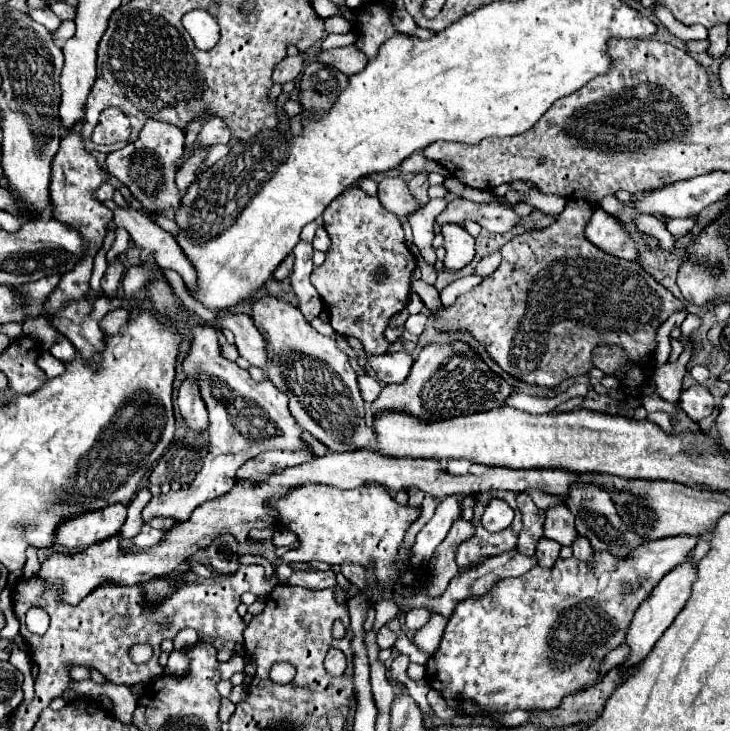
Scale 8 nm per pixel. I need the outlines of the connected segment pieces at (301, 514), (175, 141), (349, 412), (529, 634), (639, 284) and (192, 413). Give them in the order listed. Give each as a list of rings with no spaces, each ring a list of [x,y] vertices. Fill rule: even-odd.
[[[307,484],[303,488],[293,488],[283,500],[273,502],[271,506],[275,506],[279,512],[281,526],[295,532],[300,541],[300,546],[291,551],[291,557],[283,555],[272,564],[275,571],[284,561],[307,563],[323,560],[327,564],[353,562],[363,568],[367,568],[367,564],[375,564],[377,582],[391,592],[403,587],[421,588],[426,584],[428,567],[413,568],[411,550],[407,560],[397,560],[405,532],[419,518],[421,508],[397,504],[383,486],[365,484],[355,490],[339,490],[323,484]],[[409,571],[411,576],[405,574]]]
[[[149,120],[141,130],[139,138],[131,146],[107,154],[105,160],[107,172],[117,180],[121,180],[123,184],[127,184],[127,188],[139,200],[145,212],[165,210],[165,208],[175,210],[179,208],[179,200],[181,200],[175,188],[175,174],[177,174],[175,160],[179,160],[183,154],[183,142],[185,142],[185,134],[177,126]]]
[[[273,296],[255,300],[251,318],[267,344],[269,380],[287,394],[295,420],[331,452],[375,446],[375,432],[365,422],[365,402],[357,386],[357,374],[335,338],[321,336],[303,318],[299,308]]]
[[[669,536],[641,544],[629,558],[615,558],[609,552],[595,552],[593,562],[559,558],[553,568],[535,566],[519,578],[497,582],[487,596],[457,604],[445,626],[439,650],[427,662],[425,680],[431,688],[439,690],[449,704],[457,706],[461,706],[461,696],[469,696],[489,712],[557,708],[563,696],[595,684],[603,656],[623,644],[627,626],[639,604],[667,572],[685,562],[697,542],[699,538],[695,536]],[[625,586],[631,590],[625,592]]]
[[[569,200],[553,226],[525,232],[509,240],[501,248],[501,266],[477,288],[461,294],[453,306],[443,306],[435,286],[425,284],[423,280],[413,282],[411,290],[417,292],[423,304],[435,314],[435,330],[469,332],[473,338],[483,342],[491,360],[497,362],[503,372],[525,384],[555,388],[569,376],[587,374],[593,368],[591,350],[599,344],[619,344],[627,350],[631,360],[639,360],[655,350],[655,330],[673,312],[685,310],[685,306],[667,288],[657,284],[655,278],[637,262],[609,256],[585,238],[585,224],[591,220],[595,210],[597,208],[591,208],[585,200]]]
[[[185,378],[179,388],[179,410],[189,428],[197,434],[207,430],[207,410],[203,404],[203,398],[199,396],[199,384],[195,384],[193,378]]]

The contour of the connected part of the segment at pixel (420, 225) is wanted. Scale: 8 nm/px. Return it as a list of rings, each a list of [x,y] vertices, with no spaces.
[[[435,198],[429,200],[427,206],[423,206],[421,210],[417,210],[415,214],[409,216],[409,224],[413,233],[413,243],[415,246],[421,246],[421,256],[427,262],[435,262],[435,250],[432,248],[434,234],[435,216],[439,212],[443,212],[447,206],[445,198]]]

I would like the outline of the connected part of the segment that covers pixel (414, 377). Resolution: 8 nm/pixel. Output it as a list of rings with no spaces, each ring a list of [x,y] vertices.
[[[457,342],[453,346],[427,346],[419,352],[411,374],[403,384],[385,386],[379,398],[371,404],[371,416],[385,410],[407,412],[419,416],[419,420],[447,420],[451,416],[463,416],[471,412],[487,412],[497,408],[515,390],[499,376],[495,376],[489,366],[465,344]]]

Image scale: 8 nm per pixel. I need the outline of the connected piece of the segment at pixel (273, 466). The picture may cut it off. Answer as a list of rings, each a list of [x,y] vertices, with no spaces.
[[[273,450],[273,452],[263,452],[251,460],[247,460],[239,472],[237,478],[239,480],[251,480],[251,482],[259,482],[263,478],[267,478],[269,474],[281,472],[289,466],[299,466],[305,464],[309,460],[313,460],[317,454],[315,452],[287,452],[287,450]]]

